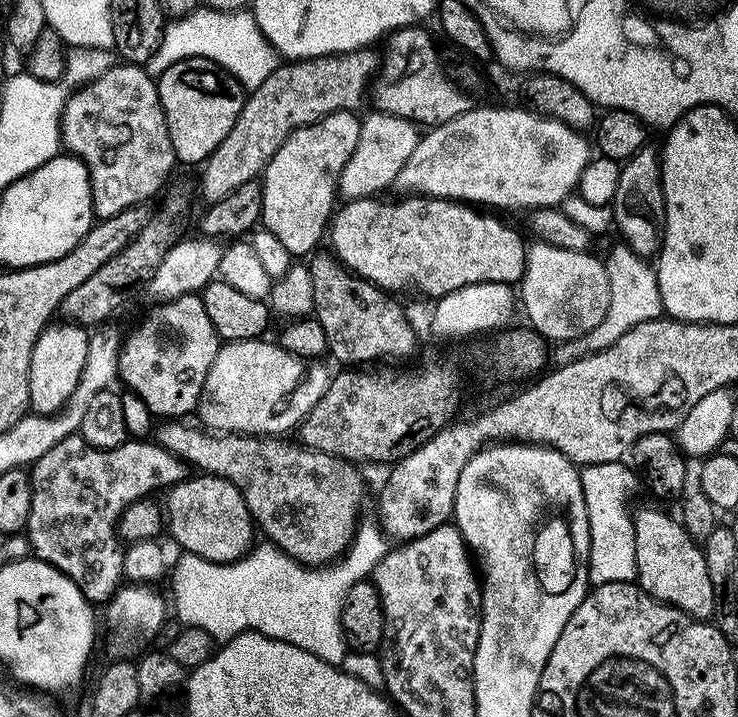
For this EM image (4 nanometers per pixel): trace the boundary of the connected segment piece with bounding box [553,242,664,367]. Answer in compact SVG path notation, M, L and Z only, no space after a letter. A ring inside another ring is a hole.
M622 242L609 252L604 258L604 269L610 281L610 305L606 318L602 320L588 335L574 340L561 341L555 348L553 363L560 367L569 364L582 356L600 352L609 348L614 342L644 321L656 320L663 315L660 283L657 281L655 269L641 256L634 254Z

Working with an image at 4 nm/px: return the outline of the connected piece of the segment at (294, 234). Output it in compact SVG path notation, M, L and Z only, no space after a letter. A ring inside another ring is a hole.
M335 112L310 126L302 126L294 130L282 142L282 146L270 158L267 167L268 185L262 190L262 210L260 219L263 227L270 234L278 238L285 246L292 258L304 258L302 256L315 253L320 239L325 239L326 229L334 215L332 203L338 200L338 189L340 187L340 175L347 164L347 160L354 154L358 146L358 138L361 126L361 117L356 112Z

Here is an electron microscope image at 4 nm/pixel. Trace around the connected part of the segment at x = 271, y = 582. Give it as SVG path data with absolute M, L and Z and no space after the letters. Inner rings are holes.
M361 519L359 523L357 523L356 533L352 536L352 542L348 545L343 556L338 560L332 561L331 564L325 564L323 566L300 564L294 558L287 556L281 548L269 546L267 543L264 543L265 545L259 544L260 543L257 543L247 555L241 556L239 559L233 559L231 563L228 564L216 564L214 561L206 561L203 560L202 557L189 554L181 555L181 560L177 562L176 569L172 572L172 600L176 603L176 611L174 611L176 619L179 620L182 625L189 628L201 628L216 642L233 640L234 637L239 636L242 632L261 632L262 635L270 636L274 640L281 640L287 644L298 646L302 650L314 654L322 662L335 664L337 666L343 665L344 652L346 653L346 641L344 639L344 631L340 626L340 615L342 614L344 599L350 590L350 586L354 586L358 582L369 579L372 575L372 571L378 566L378 562L382 562L384 555L389 552L390 540L384 529L380 527L375 519Z

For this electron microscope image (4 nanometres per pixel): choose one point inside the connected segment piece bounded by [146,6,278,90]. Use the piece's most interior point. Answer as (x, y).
(233, 39)

